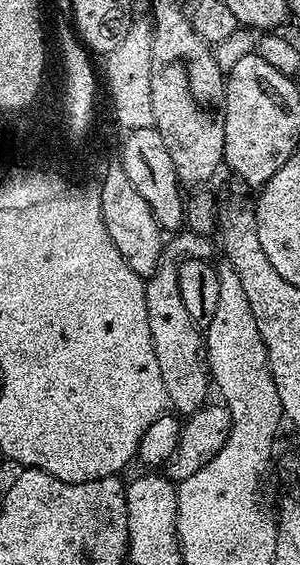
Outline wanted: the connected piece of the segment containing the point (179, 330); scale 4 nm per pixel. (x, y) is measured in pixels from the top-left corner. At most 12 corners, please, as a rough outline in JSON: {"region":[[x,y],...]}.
{"region":[[210,236],[167,243],[144,295],[163,387],[188,417],[206,404],[204,336],[179,290],[182,254],[209,261]]}

